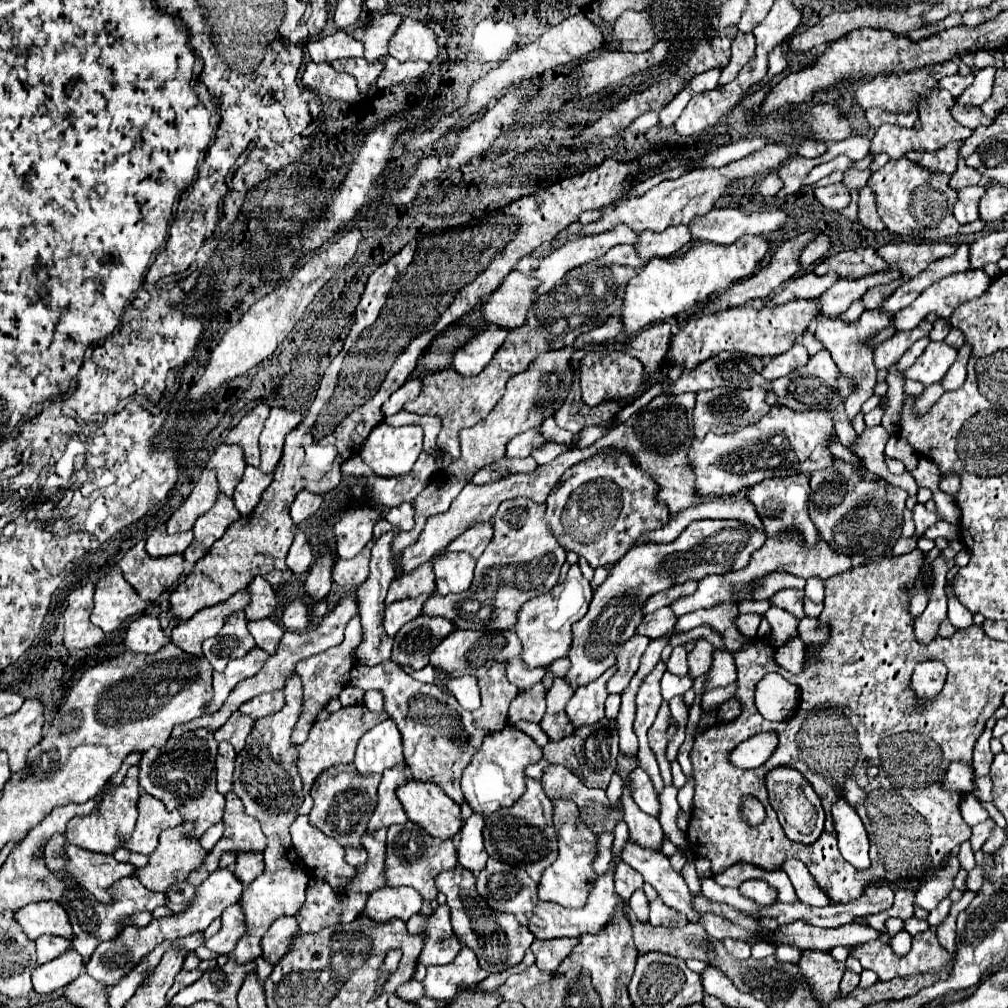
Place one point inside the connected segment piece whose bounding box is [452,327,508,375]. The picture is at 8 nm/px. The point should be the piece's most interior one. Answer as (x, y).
(475, 354)

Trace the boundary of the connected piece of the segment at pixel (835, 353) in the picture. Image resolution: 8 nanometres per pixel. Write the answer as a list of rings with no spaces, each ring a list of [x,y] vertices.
[[[864,311],[856,323],[844,323],[840,319],[822,319],[816,327],[816,333],[814,333],[824,343],[824,347],[832,353],[832,357],[840,369],[840,375],[844,379],[848,379],[848,383],[850,383],[850,395],[844,401],[844,409],[848,413],[848,419],[852,419],[854,413],[860,411],[862,403],[874,395],[876,367],[872,363],[872,347],[866,347],[862,343],[864,343],[864,339],[878,333],[878,329],[882,325],[880,317],[882,317],[880,311]]]

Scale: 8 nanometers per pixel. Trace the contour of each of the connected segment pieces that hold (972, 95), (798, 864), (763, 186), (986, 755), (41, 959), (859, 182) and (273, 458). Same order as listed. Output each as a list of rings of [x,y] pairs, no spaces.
[[[996,67],[980,69],[976,73],[974,83],[968,89],[964,89],[964,93],[956,99],[956,103],[958,105],[982,105],[982,101],[986,101],[992,95],[994,75],[996,75]]]
[[[790,859],[790,861],[786,861],[786,865],[782,869],[788,873],[788,877],[796,889],[796,895],[802,903],[808,903],[814,907],[826,907],[832,903],[830,897],[826,897],[826,893],[818,887],[818,883],[814,881],[814,877],[810,875],[808,867],[802,861]]]
[[[772,171],[772,173],[768,173],[766,177],[764,177],[764,181],[756,187],[756,191],[762,195],[762,197],[774,197],[780,189],[782,189],[783,182],[780,177],[778,177],[778,173],[776,171]]]
[[[986,729],[978,741],[976,741],[976,747],[974,747],[974,761],[972,761],[972,767],[974,767],[974,773],[978,777],[982,775],[988,775],[990,773],[990,765],[992,765],[992,751],[990,751],[990,737],[992,737],[992,731]]]
[[[40,937],[36,941],[36,951],[38,951],[38,965],[44,965],[52,961],[54,957],[60,957],[62,953],[72,949],[72,941],[62,939],[62,937]]]
[[[850,167],[850,169],[846,169],[846,175],[844,175],[844,185],[846,185],[850,191],[854,191],[854,189],[858,189],[858,191],[860,191],[862,187],[866,187],[866,183],[868,183],[870,175],[872,175],[872,171],[870,171],[870,169],[860,171],[860,169]]]
[[[272,407],[270,415],[264,423],[262,435],[260,435],[260,469],[264,473],[274,473],[280,457],[286,435],[296,429],[302,423],[302,413],[286,411],[282,407]]]

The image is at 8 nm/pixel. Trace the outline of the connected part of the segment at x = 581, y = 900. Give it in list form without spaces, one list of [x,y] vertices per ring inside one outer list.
[[[568,799],[554,801],[554,829],[558,835],[558,857],[542,873],[542,879],[538,883],[538,897],[542,901],[558,903],[566,909],[580,909],[586,905],[586,897],[596,881],[594,871],[590,871],[590,861],[594,859],[594,853],[598,853],[596,835],[580,819],[578,805]]]

